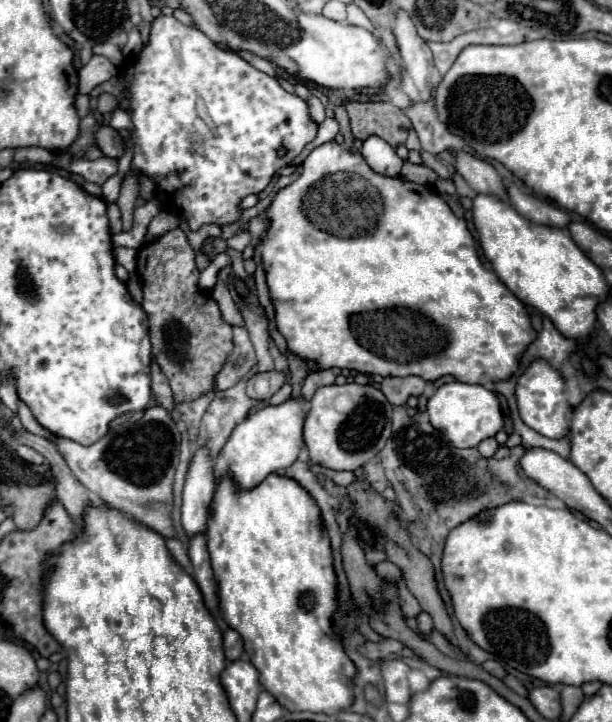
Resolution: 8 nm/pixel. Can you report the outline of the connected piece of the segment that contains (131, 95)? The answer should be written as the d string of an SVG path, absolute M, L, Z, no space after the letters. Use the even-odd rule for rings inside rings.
M158 16L154 22L152 22L152 30L150 30L150 38L146 42L146 46L142 46L142 50L128 58L124 62L124 66L120 66L120 76L124 78L124 82L128 84L128 114L132 118L132 128L130 130L120 130L120 136L124 138L124 142L132 142L132 150L134 150L134 158L132 158L132 164L130 164L130 174L138 174L138 176L148 176L154 180L156 184L156 200L160 202L160 206L168 212L178 212L182 214L182 218L188 222L188 228L192 232L200 230L202 224L216 224L216 226L228 226L228 224L234 224L236 220L240 220L242 216L242 208L240 208L240 202L248 196L248 194L258 194L262 192L272 176L282 168L282 166L288 166L302 150L308 142L312 142L318 134L318 124L310 118L310 112L308 112L308 104L298 98L296 94L290 94L286 92L278 80L274 80L272 76L256 70L250 62L246 62L244 58L240 58L236 52L228 52L228 50L222 50L218 48L216 44L210 42L210 38L202 32L198 32L196 28L192 26L186 26L182 22L178 22L174 16ZM284 148L286 154L280 156L278 150Z

